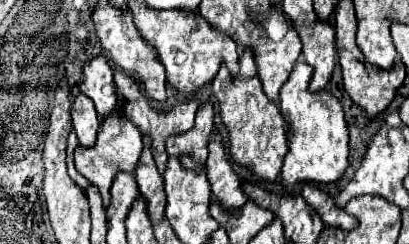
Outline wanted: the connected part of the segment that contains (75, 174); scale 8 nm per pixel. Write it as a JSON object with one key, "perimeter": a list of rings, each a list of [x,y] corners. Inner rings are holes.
{"perimeter":[[[67,147],[67,169],[69,169],[69,177],[81,187],[81,189],[87,189],[87,185],[89,185],[89,181],[75,169],[75,165],[73,165],[73,151],[75,149],[71,149],[71,147]]]}

